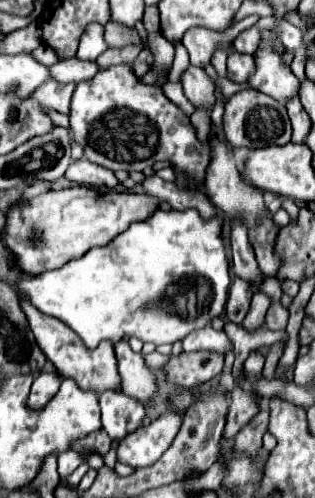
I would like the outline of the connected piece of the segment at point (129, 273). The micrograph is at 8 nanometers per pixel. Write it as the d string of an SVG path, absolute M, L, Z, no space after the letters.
M219 208L213 218L203 218L195 210L157 210L147 220L133 222L107 246L91 248L87 254L67 262L59 270L43 272L35 278L21 278L17 288L29 294L33 306L43 314L55 316L75 330L87 348L95 348L101 340L117 342L125 336L135 336L157 346L181 340L225 310L231 278L223 242L223 218L225 214Z

